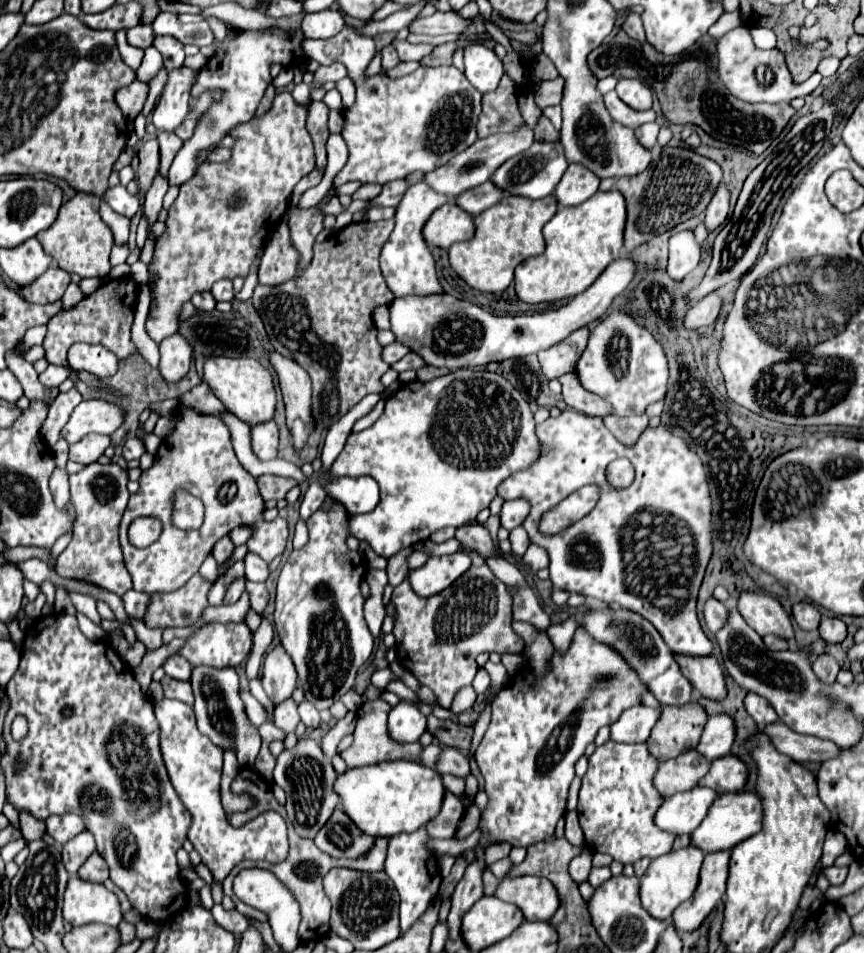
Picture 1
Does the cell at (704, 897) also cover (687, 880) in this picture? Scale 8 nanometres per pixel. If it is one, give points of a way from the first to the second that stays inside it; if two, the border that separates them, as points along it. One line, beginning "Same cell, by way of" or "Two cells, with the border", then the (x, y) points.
Two cells, with the border (670, 921), (676, 907), (687, 902), (696, 892), (705, 854)

